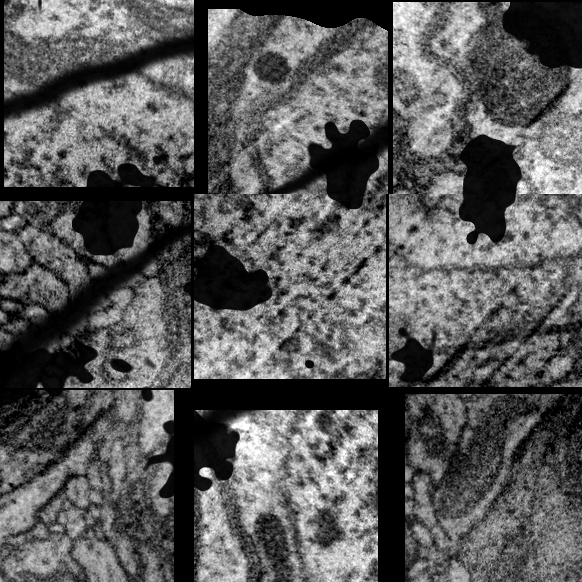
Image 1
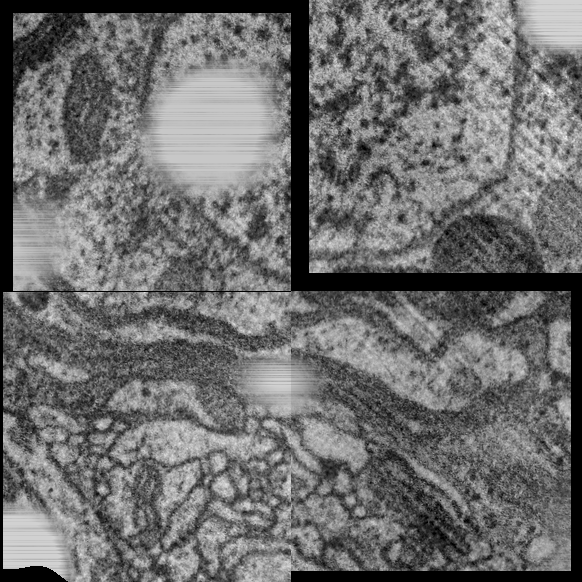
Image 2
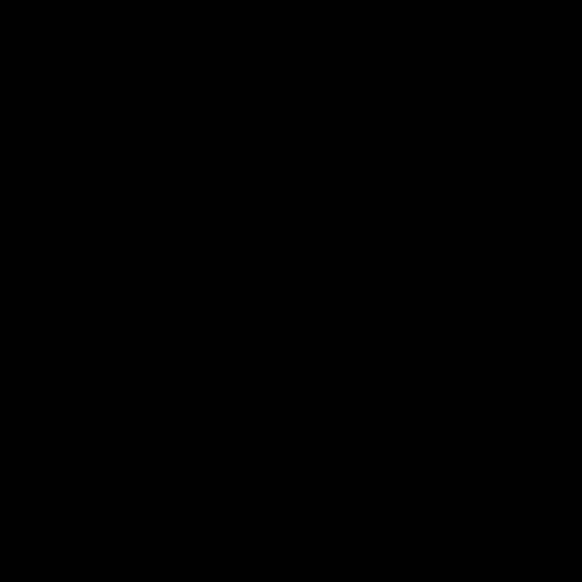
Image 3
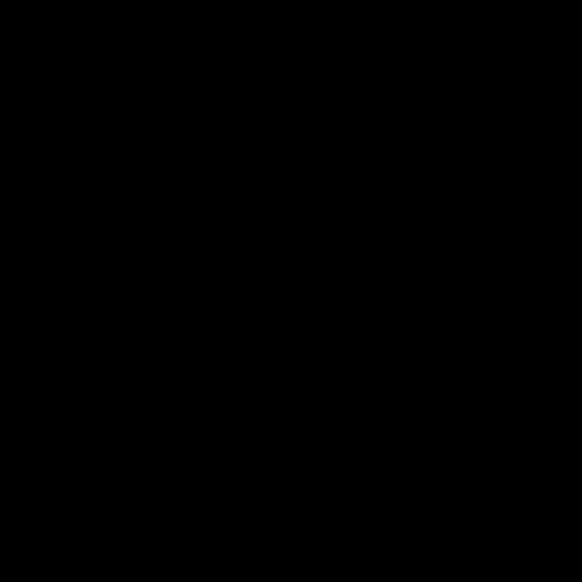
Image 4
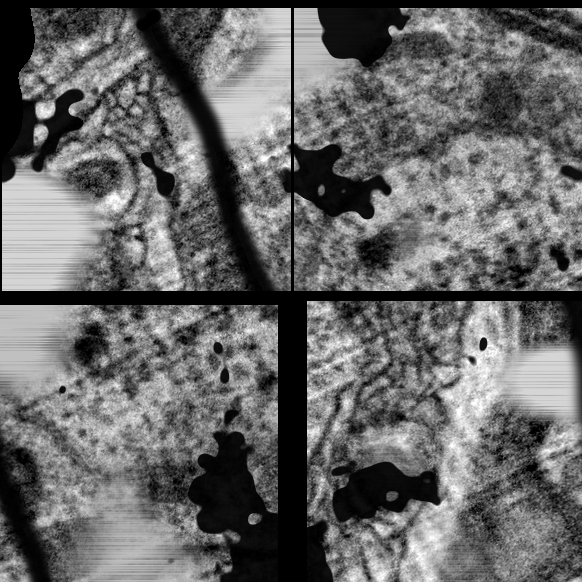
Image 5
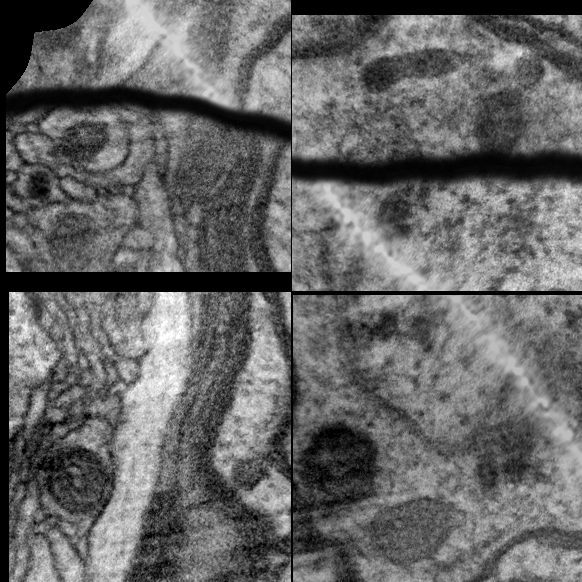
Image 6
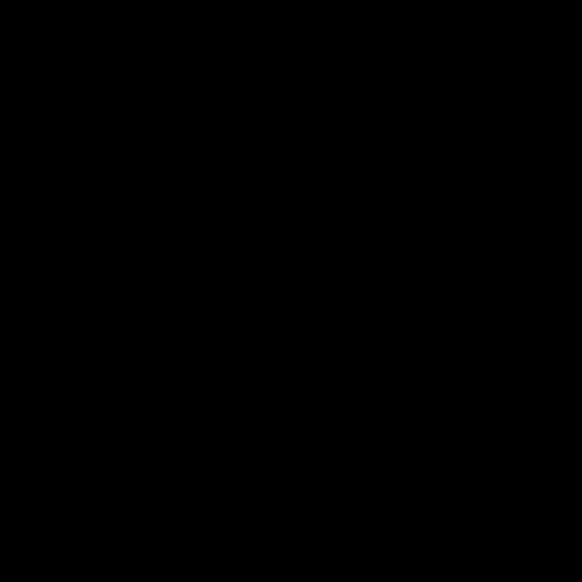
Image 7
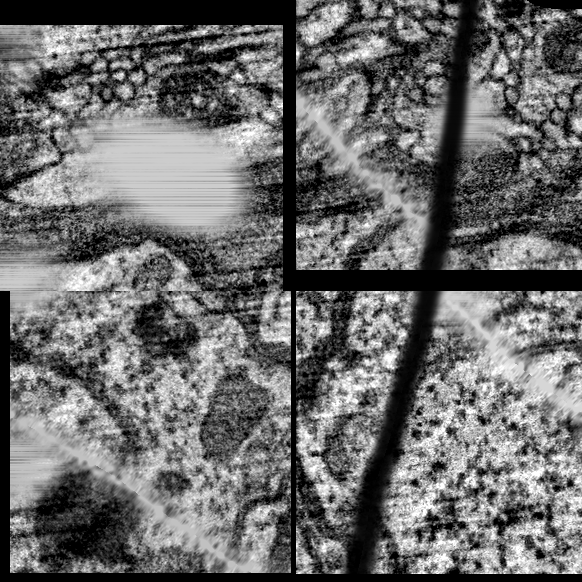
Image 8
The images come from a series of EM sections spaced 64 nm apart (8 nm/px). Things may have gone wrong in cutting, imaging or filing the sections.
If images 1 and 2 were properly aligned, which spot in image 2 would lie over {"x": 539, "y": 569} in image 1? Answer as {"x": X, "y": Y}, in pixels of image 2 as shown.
{"x": 536, "y": 473}

